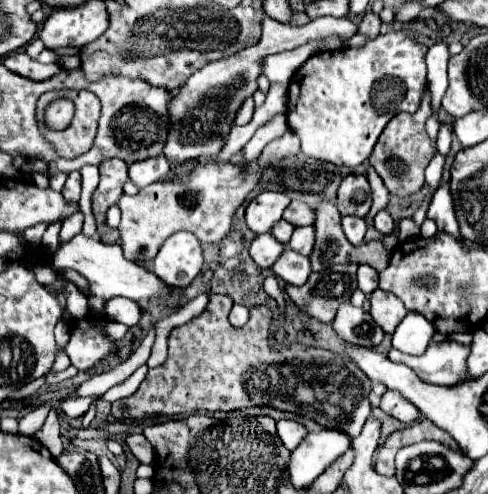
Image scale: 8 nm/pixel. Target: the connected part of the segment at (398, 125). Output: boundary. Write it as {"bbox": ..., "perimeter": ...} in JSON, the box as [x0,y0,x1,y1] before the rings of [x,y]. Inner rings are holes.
{"bbox":[369,89,437,197],"perimeter":[[[425,89],[423,101],[421,101],[419,109],[415,111],[415,115],[411,115],[411,113],[397,113],[387,123],[385,131],[381,133],[381,139],[377,141],[377,147],[373,149],[373,153],[369,157],[369,163],[375,167],[375,171],[379,173],[379,177],[383,179],[383,183],[385,183],[385,187],[387,187],[387,191],[391,195],[407,197],[407,195],[413,195],[413,193],[421,191],[425,167],[429,165],[429,161],[437,153],[433,141],[429,139],[429,135],[425,131],[425,121],[431,115],[433,115],[431,91]]]}

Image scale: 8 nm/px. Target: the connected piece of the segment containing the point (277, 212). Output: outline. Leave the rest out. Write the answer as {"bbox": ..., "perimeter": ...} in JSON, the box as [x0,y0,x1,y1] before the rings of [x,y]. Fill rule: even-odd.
{"bbox":[245,191,291,233],"perimeter":[[[265,191],[259,193],[249,205],[245,213],[245,221],[251,231],[267,233],[281,217],[283,211],[289,207],[291,199],[279,191]]]}

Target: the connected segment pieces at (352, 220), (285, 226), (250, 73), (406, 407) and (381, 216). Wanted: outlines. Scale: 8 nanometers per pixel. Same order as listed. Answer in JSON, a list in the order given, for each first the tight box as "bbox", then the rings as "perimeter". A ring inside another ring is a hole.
[{"bbox":[341,217,367,245],"perimeter":[[[343,217],[341,225],[343,225],[343,231],[345,231],[347,239],[349,239],[353,245],[363,243],[363,237],[365,237],[365,231],[367,231],[365,219],[361,219],[361,217]]]},{"bbox":[271,219,295,243],"perimeter":[[[281,219],[281,221],[271,229],[271,233],[275,235],[275,239],[277,239],[277,241],[281,241],[281,243],[289,243],[293,229],[295,229],[295,227],[293,227],[289,221]]]},{"bbox":[163,15,357,167],"perimeter":[[[265,15],[263,19],[263,35],[261,35],[261,41],[253,47],[245,47],[243,51],[231,55],[231,57],[225,57],[225,59],[219,59],[219,61],[213,61],[213,63],[207,63],[205,67],[201,67],[197,73],[193,73],[185,85],[181,85],[179,89],[173,91],[173,103],[169,103],[169,121],[171,121],[171,129],[169,129],[169,139],[165,141],[165,147],[163,147],[163,155],[171,161],[173,167],[185,163],[185,161],[199,161],[201,157],[215,157],[223,145],[225,145],[225,135],[229,135],[231,127],[233,127],[233,119],[239,111],[239,107],[245,103],[247,97],[251,97],[255,91],[257,91],[257,77],[261,75],[261,61],[263,57],[267,55],[273,55],[273,53],[283,53],[283,51],[291,51],[311,39],[325,39],[325,37],[331,37],[331,35],[339,35],[341,39],[349,39],[357,33],[357,25],[347,19],[347,17],[319,17],[319,19],[313,19],[311,23],[303,25],[303,27],[293,27],[293,25],[283,25],[279,21],[273,21],[271,17]]]},{"bbox":[379,391,421,425],"perimeter":[[[387,391],[383,397],[381,397],[381,403],[379,403],[379,409],[385,411],[387,415],[399,419],[401,423],[405,425],[413,425],[421,419],[421,413],[417,411],[417,407],[413,407],[413,403],[409,403],[401,393],[397,391]]]},{"bbox":[375,211,395,235],"perimeter":[[[379,211],[377,217],[375,217],[375,229],[383,235],[391,235],[393,229],[395,229],[395,223],[391,219],[391,215],[387,211]]]}]

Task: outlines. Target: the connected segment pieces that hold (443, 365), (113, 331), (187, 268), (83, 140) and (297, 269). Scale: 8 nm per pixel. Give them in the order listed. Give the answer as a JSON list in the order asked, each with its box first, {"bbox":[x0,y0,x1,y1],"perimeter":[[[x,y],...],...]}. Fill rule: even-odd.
[{"bbox":[389,341,471,387],"perimeter":[[[441,341],[441,343],[431,343],[425,355],[421,357],[413,357],[405,353],[401,355],[395,349],[391,349],[389,359],[409,365],[415,371],[415,375],[425,383],[453,387],[469,379],[469,371],[467,371],[469,351],[471,345]]]},{"bbox":[103,321,129,341],"perimeter":[[[107,321],[103,325],[103,335],[107,339],[111,339],[111,341],[119,341],[127,333],[127,329],[129,329],[127,325],[121,325],[121,323],[115,323],[115,321]]]},{"bbox":[153,231,203,287],"perimeter":[[[187,231],[165,239],[153,259],[153,273],[169,287],[187,287],[201,273],[203,255],[201,243]]]},{"bbox":[36,91,101,157],"perimeter":[[[49,91],[38,99],[36,118],[45,139],[51,142],[59,155],[77,157],[77,155],[89,151],[89,147],[93,145],[93,139],[97,133],[97,121],[99,121],[99,109],[101,109],[101,103],[89,91]],[[63,97],[69,98],[75,103],[75,115],[67,129],[49,130],[43,123],[44,111],[51,101]]]},{"bbox":[273,249,311,285],"perimeter":[[[287,249],[277,263],[273,265],[273,273],[277,277],[281,277],[285,283],[289,285],[303,285],[311,273],[311,263],[309,257],[299,255],[293,249]]]}]

